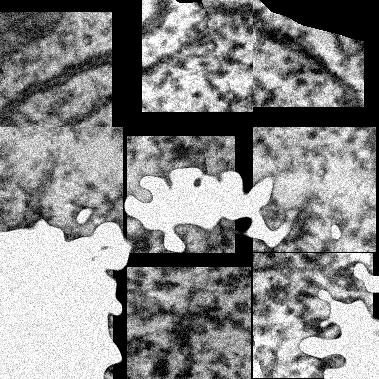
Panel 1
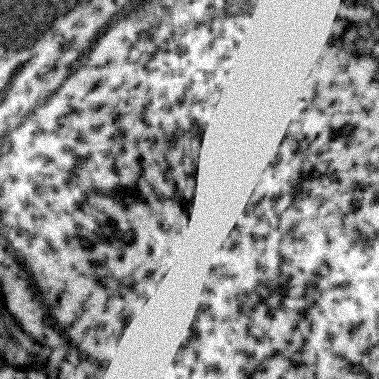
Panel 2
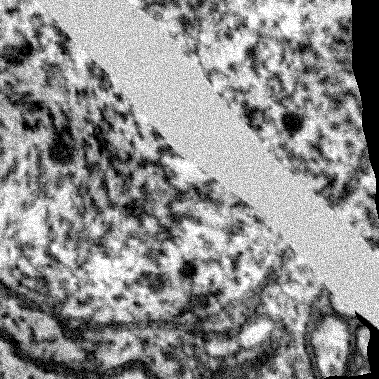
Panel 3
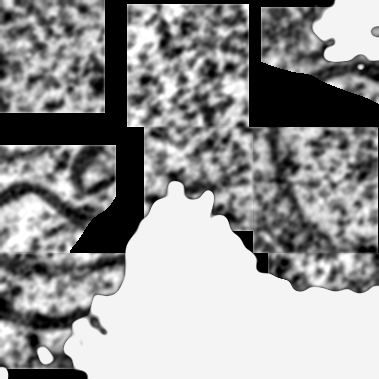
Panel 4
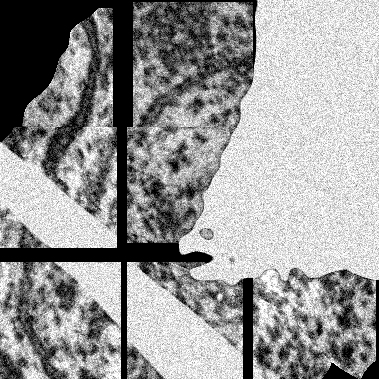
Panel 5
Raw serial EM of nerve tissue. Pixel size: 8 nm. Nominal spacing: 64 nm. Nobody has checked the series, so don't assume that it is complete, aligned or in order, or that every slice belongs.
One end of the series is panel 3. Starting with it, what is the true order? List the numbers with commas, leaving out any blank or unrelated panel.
3, 1, 2, 4, 5

